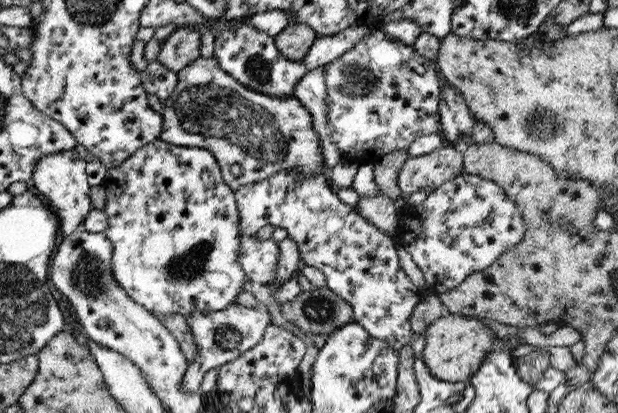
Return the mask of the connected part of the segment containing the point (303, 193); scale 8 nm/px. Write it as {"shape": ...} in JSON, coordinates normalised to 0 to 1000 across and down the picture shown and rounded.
{"shape":[[[451,412],[432,433],[385,453],[379,460],[379,484],[390,571],[411,569],[429,545],[461,554],[464,574],[482,598],[484,644],[510,646],[523,661],[526,692],[568,741],[571,780],[579,782],[599,814],[623,823],[636,845],[646,847],[663,826],[668,804],[663,794],[663,758],[678,734],[684,707],[672,695],[649,654],[636,571],[628,571],[610,554],[561,494],[552,489],[542,460],[532,448],[528,416],[489,426],[484,416]]]}

